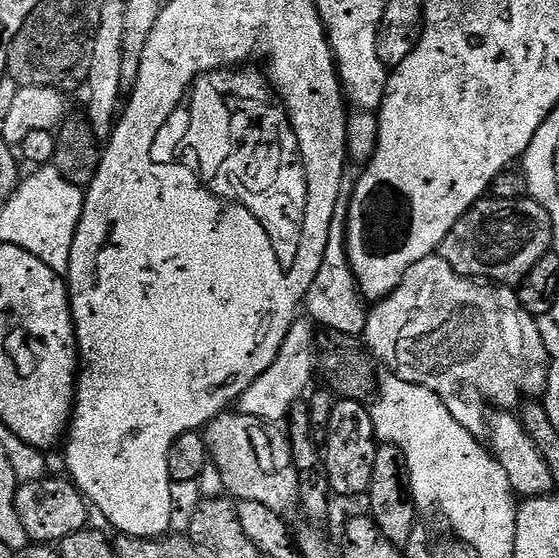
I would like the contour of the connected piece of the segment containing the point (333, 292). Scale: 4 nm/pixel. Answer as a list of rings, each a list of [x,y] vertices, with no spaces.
[[[353,176],[342,180],[340,199],[336,203],[336,215],[332,215],[332,231],[328,231],[328,247],[324,251],[324,263],[320,263],[320,271],[316,271],[316,279],[312,279],[312,287],[308,287],[304,302],[304,313],[315,326],[332,331],[344,331],[344,335],[361,338],[366,332],[368,305],[364,300],[358,280],[348,259],[346,250],[346,221],[350,218],[350,196],[354,193]]]

